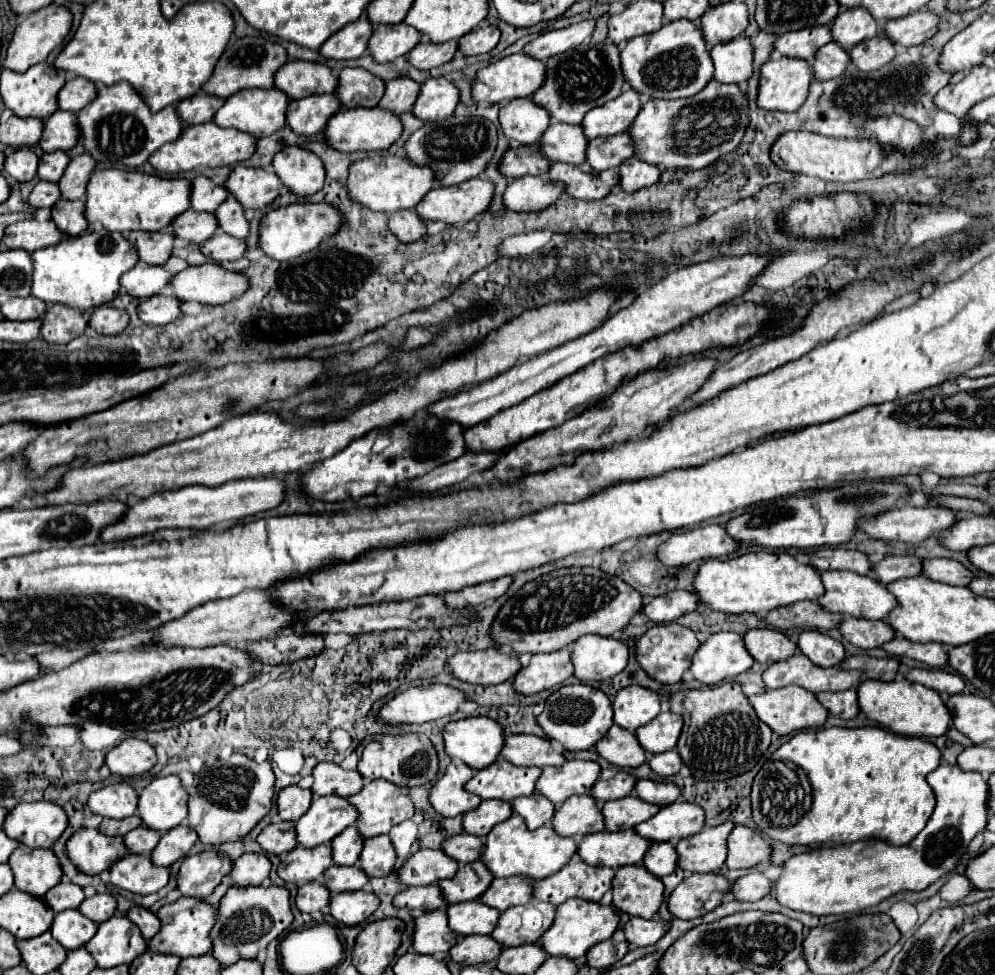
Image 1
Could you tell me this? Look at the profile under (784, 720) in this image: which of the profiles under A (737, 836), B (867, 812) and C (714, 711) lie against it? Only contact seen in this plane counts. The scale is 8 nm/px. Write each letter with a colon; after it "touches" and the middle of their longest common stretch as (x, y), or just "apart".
A: apart
B: touches (808, 729)
C: touches (758, 716)

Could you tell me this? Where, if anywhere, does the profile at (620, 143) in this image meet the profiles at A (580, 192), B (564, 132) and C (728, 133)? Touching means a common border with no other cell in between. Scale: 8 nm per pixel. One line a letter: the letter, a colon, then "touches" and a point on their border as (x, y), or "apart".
A: touches (598, 171)
B: touches (585, 150)
C: touches (630, 142)

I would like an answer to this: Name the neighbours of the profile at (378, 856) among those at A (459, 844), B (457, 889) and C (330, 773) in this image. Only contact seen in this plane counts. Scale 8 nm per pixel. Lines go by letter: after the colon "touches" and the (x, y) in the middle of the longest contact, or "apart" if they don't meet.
A: apart
B: apart
C: apart

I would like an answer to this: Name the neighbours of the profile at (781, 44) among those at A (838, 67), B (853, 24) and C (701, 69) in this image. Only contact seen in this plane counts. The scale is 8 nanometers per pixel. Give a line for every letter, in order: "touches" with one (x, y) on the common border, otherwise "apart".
A: touches (818, 49)
B: touches (830, 33)
C: apart

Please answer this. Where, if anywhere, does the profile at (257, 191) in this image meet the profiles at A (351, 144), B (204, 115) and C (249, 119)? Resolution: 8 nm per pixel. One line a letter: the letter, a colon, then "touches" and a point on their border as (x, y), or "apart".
A: apart
B: apart
C: apart

